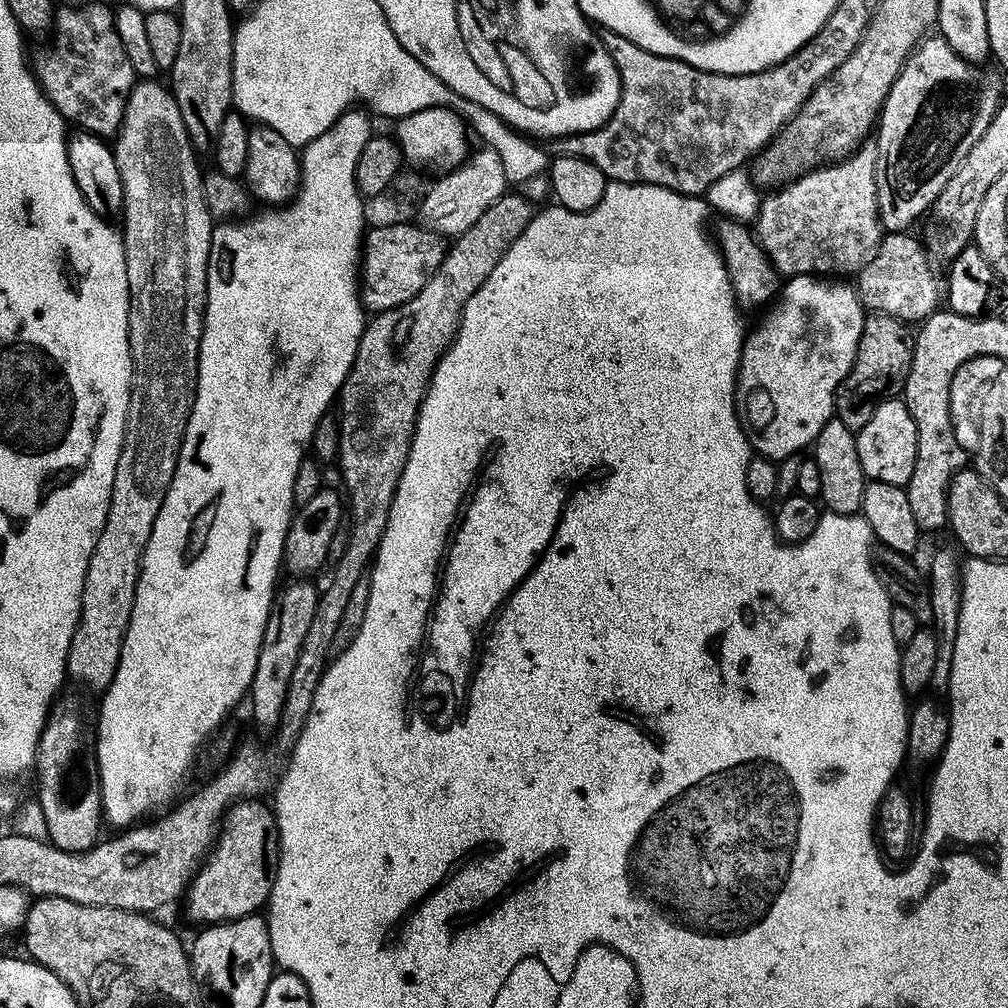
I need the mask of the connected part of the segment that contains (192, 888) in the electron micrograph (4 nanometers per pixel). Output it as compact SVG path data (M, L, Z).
M249 798L238 800L227 812L220 825L220 830L216 834L216 843L212 845L212 851L204 857L202 863L197 867L191 884L186 889L186 900L188 898L188 916L192 920L197 920L197 925L207 926L210 924L222 924L226 920L237 920L243 916L250 916L259 913L268 903L268 896L272 893L272 878L276 875L276 857L280 855L280 836L276 833L276 817L273 809L264 805L265 801L260 798Z

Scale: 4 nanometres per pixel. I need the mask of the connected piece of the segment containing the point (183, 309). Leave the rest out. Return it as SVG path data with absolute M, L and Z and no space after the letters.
M152 78L145 79L143 82L137 83L135 87L133 87L132 91L128 94L128 101L126 102L126 106L124 107L124 121L120 123L120 130L118 135L114 140L114 151L116 153L116 161L118 162L118 174L120 175L120 181L122 182L122 190L124 191L124 211L122 213L122 221L124 220L124 228L122 227L122 239L124 241L124 257L126 258L126 274L128 275L128 284L129 284L129 346L132 351L132 372L131 372L131 387L130 391L126 396L126 415L124 418L124 445L121 450L121 457L118 458L118 466L117 472L114 474L114 484L113 484L113 494L112 501L109 504L109 514L105 520L104 531L101 533L100 537L97 538L97 544L93 548L92 557L89 559L89 568L88 573L85 576L85 586L82 590L81 596L81 616L80 621L77 624L76 633L73 634L73 640L70 642L69 648L69 656L67 663L67 675L69 677L74 678L80 684L85 684L86 687L89 688L90 691L96 692L96 694L103 693L104 689L108 687L108 683L114 678L114 674L116 673L116 667L118 666L118 662L120 661L120 651L122 650L122 646L124 645L124 635L126 634L126 630L128 629L128 623L130 622L130 618L132 617L132 603L134 602L134 598L136 597L136 583L140 581L140 561L144 558L144 551L146 550L146 546L150 542L150 534L154 530L154 522L158 518L158 510L162 506L162 502L166 498L166 494L168 493L168 487L170 486L170 482L174 478L174 470L178 466L178 454L180 453L180 447L182 446L182 442L184 441L184 431L186 430L186 426L188 425L188 419L190 418L190 414L192 413L192 403L194 402L194 398L196 397L196 367L198 366L198 354L200 353L200 335L202 334L202 330L204 329L204 302L208 295L208 255L210 254L210 246L212 245L212 230L214 227L214 217L208 213L208 207L206 206L206 202L204 201L204 181L202 179L202 171L200 172L200 164L196 159L198 159L198 153L195 148L192 147L192 139L188 136L188 131L186 130L186 126L182 122L182 114L178 110L178 102L176 99L172 97L171 91L167 87L164 88L160 84L155 84L157 81Z

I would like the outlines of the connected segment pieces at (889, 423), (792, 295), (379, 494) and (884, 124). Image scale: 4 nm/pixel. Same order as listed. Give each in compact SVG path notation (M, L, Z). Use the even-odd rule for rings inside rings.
M893 398L879 404L874 414L870 414L870 422L856 433L856 445L858 462L862 462L868 480L890 482L899 488L907 486L910 474L914 474L914 458L918 454L918 430L903 399Z
M816 274L787 277L760 325L745 335L736 371L736 415L744 427L751 451L757 457L779 462L803 453L803 448L805 451L815 441L818 430L833 419L836 389L852 369L866 315L855 287L844 283L848 282L840 278L821 278Z
M511 192L498 197L494 206L490 206L490 210L486 210L486 214L482 214L482 217L478 218L478 222L451 241L444 261L414 298L410 298L408 302L397 308L375 313L364 325L364 333L358 342L352 369L346 374L344 384L338 393L338 408L340 404L340 410L338 409L340 433L338 469L343 486L348 487L346 516L352 524L346 550L343 551L342 558L339 559L336 567L331 569L332 581L329 582L328 589L325 592L323 589L319 593L314 619L306 629L306 638L302 638L302 650L298 650L298 662L294 662L294 674L290 674L290 686L286 690L284 713L278 725L280 740L285 746L295 744L297 737L300 736L300 728L308 717L316 686L320 683L322 674L330 663L334 634L338 634L338 626L342 622L346 602L350 602L350 590L354 590L358 578L365 576L376 555L376 548L380 545L382 534L386 530L392 499L398 482L402 478L406 458L410 454L412 439L416 433L416 419L420 416L420 407L424 401L428 383L432 380L432 372L436 369L436 363L444 357L444 351L452 345L452 340L456 337L466 302L479 290L482 282L486 282L490 270L494 270L494 266L498 266L498 262L504 257L506 250L510 250L510 246L514 246L514 242L518 242L522 230L526 230L526 226L530 226L530 222L536 216L537 209L532 208L531 202L526 197Z
M932 35L921 40L912 51L878 113L878 131L874 141L878 214L881 225L888 232L911 229L911 224L927 208L929 211L935 205L938 194L946 186L946 182L950 182L962 158L970 154L970 146L974 146L974 142L982 138L986 126L990 126L1002 99L1000 84L990 73L976 73L972 69L975 67L959 56L943 36Z

